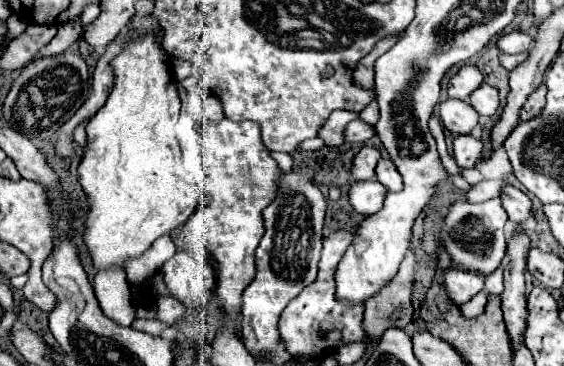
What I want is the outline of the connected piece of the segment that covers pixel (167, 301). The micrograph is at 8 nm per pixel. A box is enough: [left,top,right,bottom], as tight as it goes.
[156,296,184,326]

